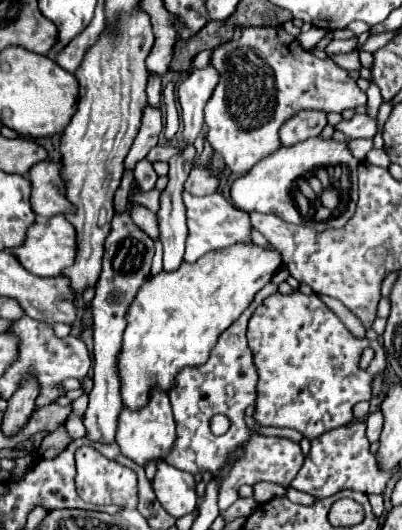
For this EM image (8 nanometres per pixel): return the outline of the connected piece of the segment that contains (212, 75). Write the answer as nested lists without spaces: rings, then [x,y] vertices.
[[[206,66],[200,70],[194,68],[178,88],[178,100],[182,106],[182,120],[184,120],[182,138],[186,146],[192,146],[198,132],[202,130],[204,104],[210,100],[216,84],[218,84],[218,72],[212,66]]]

